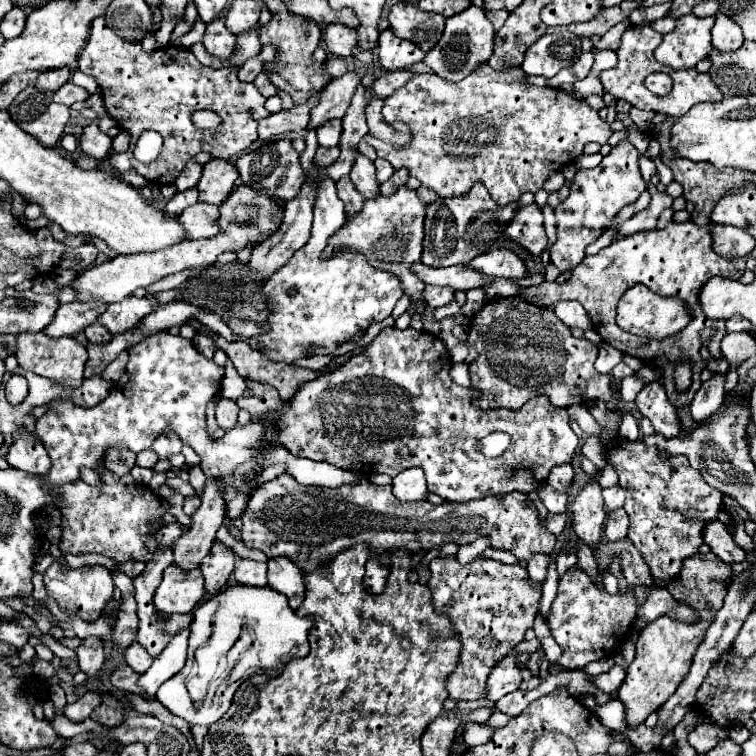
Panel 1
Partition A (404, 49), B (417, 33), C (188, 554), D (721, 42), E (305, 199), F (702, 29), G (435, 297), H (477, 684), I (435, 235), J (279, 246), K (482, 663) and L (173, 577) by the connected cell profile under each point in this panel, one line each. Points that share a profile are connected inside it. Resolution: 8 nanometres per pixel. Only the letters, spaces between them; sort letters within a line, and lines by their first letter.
A
B
C
D
E J
F
G
H K
I
L

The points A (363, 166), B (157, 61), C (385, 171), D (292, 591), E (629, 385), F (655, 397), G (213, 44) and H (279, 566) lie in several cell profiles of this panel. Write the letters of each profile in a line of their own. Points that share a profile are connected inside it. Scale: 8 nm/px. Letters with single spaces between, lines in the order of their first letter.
A
B
C
D H
E
F
G

